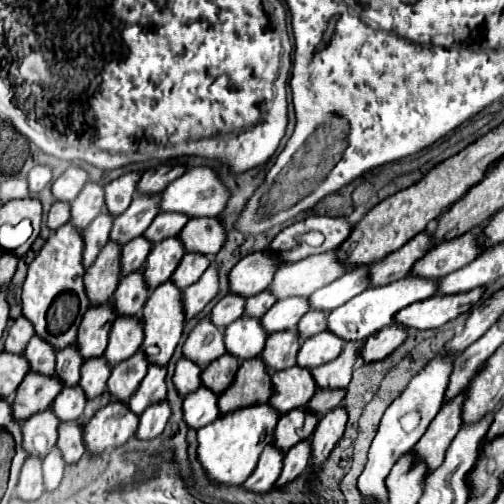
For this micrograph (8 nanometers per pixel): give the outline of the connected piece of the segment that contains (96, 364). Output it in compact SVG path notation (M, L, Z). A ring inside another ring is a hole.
M103 356L85 360L79 384L85 390L87 398L95 398L95 396L99 396L105 390L109 374L111 374L111 368L107 366L107 360Z

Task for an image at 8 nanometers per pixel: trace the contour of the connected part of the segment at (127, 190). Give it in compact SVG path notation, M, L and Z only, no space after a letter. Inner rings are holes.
M131 172L131 174L123 174L119 176L117 180L109 182L105 186L105 208L117 216L121 212L127 210L127 206L131 204L133 196L137 194L135 186L137 186L137 180L139 180L141 172Z

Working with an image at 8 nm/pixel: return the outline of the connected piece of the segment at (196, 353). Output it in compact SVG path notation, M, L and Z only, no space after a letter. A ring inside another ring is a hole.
M209 316L201 318L191 330L187 342L183 344L183 356L205 368L223 354L225 354L223 328L215 326Z

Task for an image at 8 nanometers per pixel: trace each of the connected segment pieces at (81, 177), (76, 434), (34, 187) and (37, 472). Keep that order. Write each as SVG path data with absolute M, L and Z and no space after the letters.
M71 166L53 182L51 192L53 192L55 200L73 202L77 198L77 194L81 192L85 182L87 182L87 172L79 166Z
M79 418L79 422L63 422L59 426L59 440L57 446L63 452L63 458L67 464L77 462L87 448L83 448L83 422Z
M37 164L29 170L27 174L27 180L29 180L29 190L31 192L39 192L43 190L53 178L53 168L47 166L47 164Z
M27 458L23 468L21 468L21 476L19 476L19 484L17 484L17 496L21 500L37 500L43 494L43 470L41 470L41 460L39 458Z

